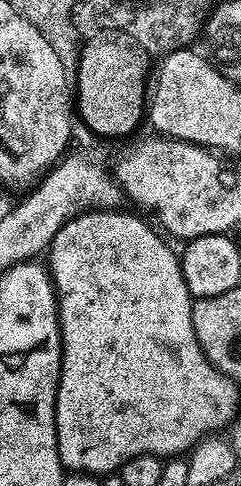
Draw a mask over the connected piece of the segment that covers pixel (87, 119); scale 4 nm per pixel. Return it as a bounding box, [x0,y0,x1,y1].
[76,43,150,137]

